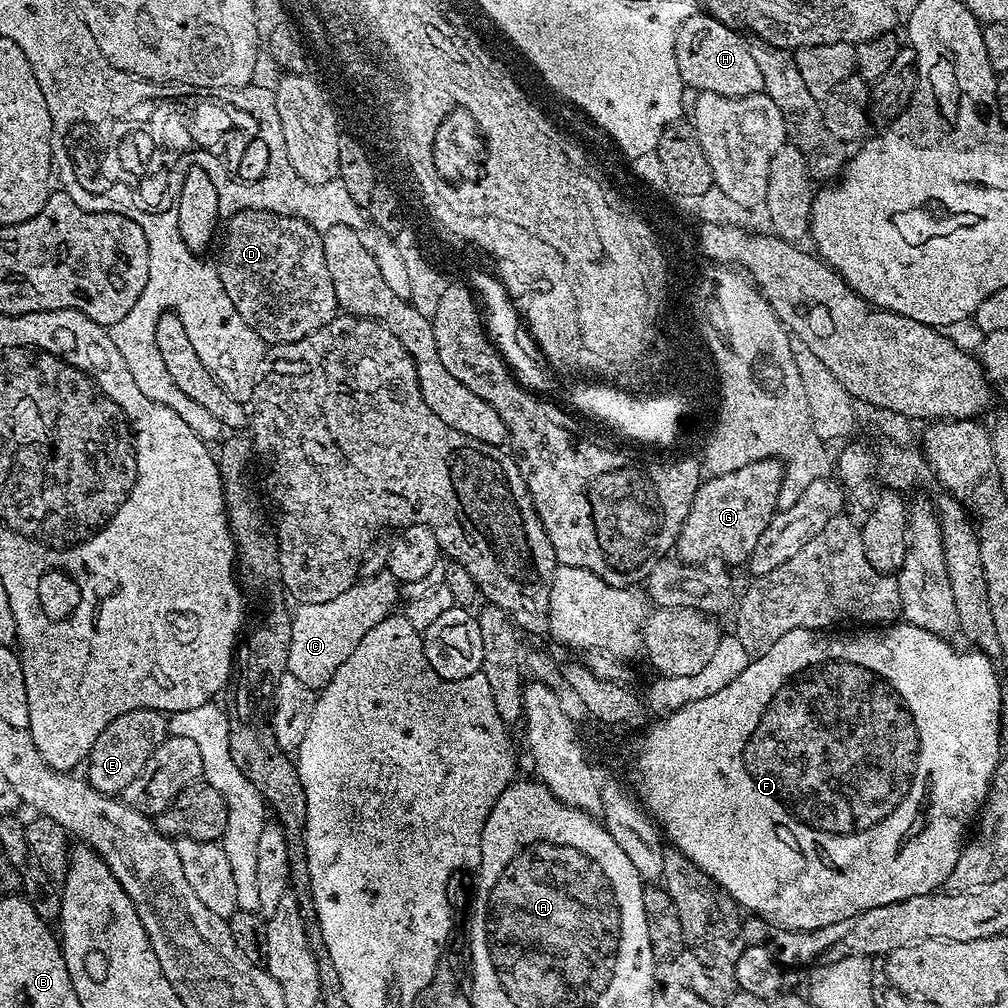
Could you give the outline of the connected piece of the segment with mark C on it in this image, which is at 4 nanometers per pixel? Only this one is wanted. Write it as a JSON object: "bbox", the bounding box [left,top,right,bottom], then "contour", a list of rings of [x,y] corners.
{"bbox":[287,571,398,690],"contour":[[[380,571],[373,576],[364,576],[352,583],[350,590],[338,594],[338,598],[330,598],[330,602],[314,602],[302,604],[291,613],[292,629],[290,630],[290,642],[288,643],[288,671],[287,675],[298,678],[302,686],[319,690],[334,678],[334,670],[354,654],[354,646],[366,638],[367,632],[374,630],[378,622],[382,622],[388,616],[393,615],[396,602],[398,603],[398,581],[387,572]]]}

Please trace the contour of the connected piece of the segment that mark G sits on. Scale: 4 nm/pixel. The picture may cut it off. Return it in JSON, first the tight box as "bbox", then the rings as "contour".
{"bbox":[675,459,784,566],"contour":[[[777,459],[751,462],[733,473],[709,475],[694,494],[690,514],[676,539],[675,551],[685,564],[719,562],[724,566],[743,565],[750,558],[762,530],[777,513],[778,492],[782,487],[784,466]]]}

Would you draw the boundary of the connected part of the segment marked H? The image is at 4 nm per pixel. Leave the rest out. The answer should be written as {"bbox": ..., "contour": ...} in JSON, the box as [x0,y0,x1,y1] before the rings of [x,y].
{"bbox":[674,14,764,96],"contour":[[[697,14],[686,18],[686,22],[682,22],[682,26],[678,30],[678,38],[674,42],[674,58],[678,58],[678,74],[684,79],[685,85],[689,89],[696,88],[697,93],[713,92],[714,94],[722,94],[723,96],[749,96],[755,92],[764,91],[764,79],[762,73],[758,70],[758,65],[754,63],[754,54],[750,54],[750,43],[737,29],[726,26],[722,22],[718,22],[718,18],[709,16],[707,14]]]}

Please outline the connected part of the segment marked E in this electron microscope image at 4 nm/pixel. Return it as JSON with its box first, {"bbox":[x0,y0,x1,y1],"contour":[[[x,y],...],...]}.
{"bbox":[86,708,168,796],"contour":[[[139,708],[118,714],[118,718],[114,718],[114,722],[110,722],[106,730],[102,730],[102,734],[98,734],[98,742],[94,742],[90,750],[86,761],[87,787],[107,796],[122,794],[126,786],[130,786],[130,782],[134,782],[134,778],[142,774],[146,758],[150,758],[150,754],[154,754],[154,750],[158,750],[158,746],[168,736],[168,716],[163,712]]]}

